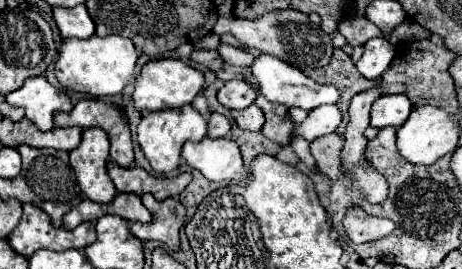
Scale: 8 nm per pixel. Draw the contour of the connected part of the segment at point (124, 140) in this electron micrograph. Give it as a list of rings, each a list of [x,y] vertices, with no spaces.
[[[81,100],[71,112],[55,112],[55,126],[103,128],[111,142],[111,160],[123,168],[133,164],[133,144],[127,118],[115,104],[101,100]]]

